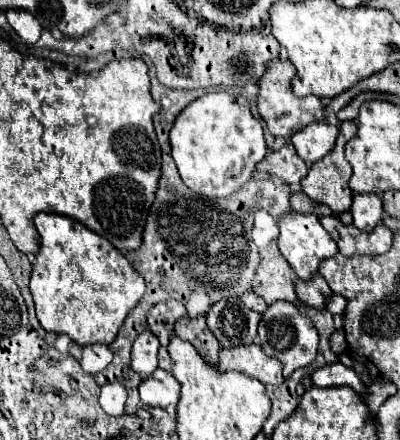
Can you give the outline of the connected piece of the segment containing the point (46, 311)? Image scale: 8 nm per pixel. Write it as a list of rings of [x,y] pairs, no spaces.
[[[40,212],[34,216],[40,232],[40,252],[34,260],[30,290],[36,316],[50,334],[66,334],[76,344],[112,344],[126,316],[144,296],[144,278],[102,236],[74,218]]]

